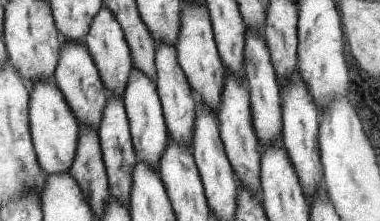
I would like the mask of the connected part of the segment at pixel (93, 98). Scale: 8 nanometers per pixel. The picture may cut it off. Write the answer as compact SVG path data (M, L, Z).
M64 41L61 47L61 55L59 56L59 63L55 69L54 80L57 87L61 89L67 105L71 107L73 115L77 117L77 125L91 125L95 131L99 129L101 117L103 117L103 109L107 105L107 93L99 71L93 63L93 57L87 49L84 42L75 43L75 41Z

